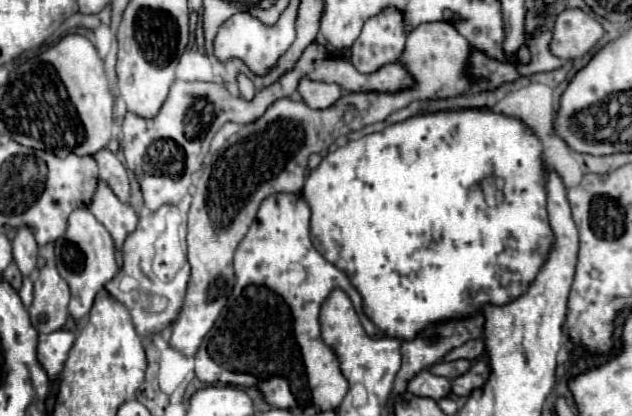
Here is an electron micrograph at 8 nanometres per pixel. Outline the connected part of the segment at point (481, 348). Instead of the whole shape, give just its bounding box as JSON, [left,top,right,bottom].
[444,339,486,361]

